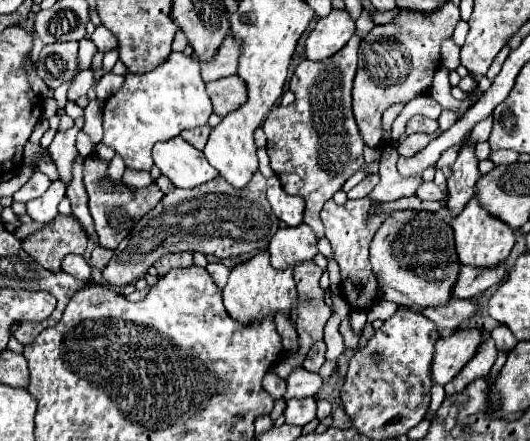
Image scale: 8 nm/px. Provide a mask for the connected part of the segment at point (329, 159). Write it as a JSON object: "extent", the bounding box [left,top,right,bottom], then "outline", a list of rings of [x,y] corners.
{"extent":[262,34,362,238],"outline":[[[354,34],[342,52],[326,60],[302,60],[290,80],[290,90],[296,100],[286,108],[272,108],[266,116],[262,130],[266,132],[268,156],[274,174],[280,178],[284,192],[302,196],[306,200],[304,222],[320,238],[324,226],[320,210],[326,200],[332,198],[342,184],[360,170],[362,158],[362,136],[352,116],[352,80],[356,74],[356,58],[360,36]]]}

